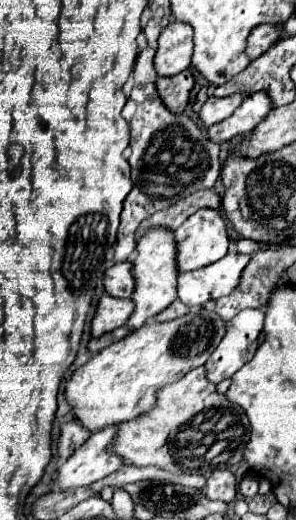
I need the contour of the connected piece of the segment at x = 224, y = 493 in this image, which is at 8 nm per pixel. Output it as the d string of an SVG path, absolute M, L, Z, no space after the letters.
M215 469L211 473L211 477L207 479L207 489L205 489L205 495L209 499L219 499L219 501L225 501L225 503L231 503L235 501L237 497L237 475L229 469Z

